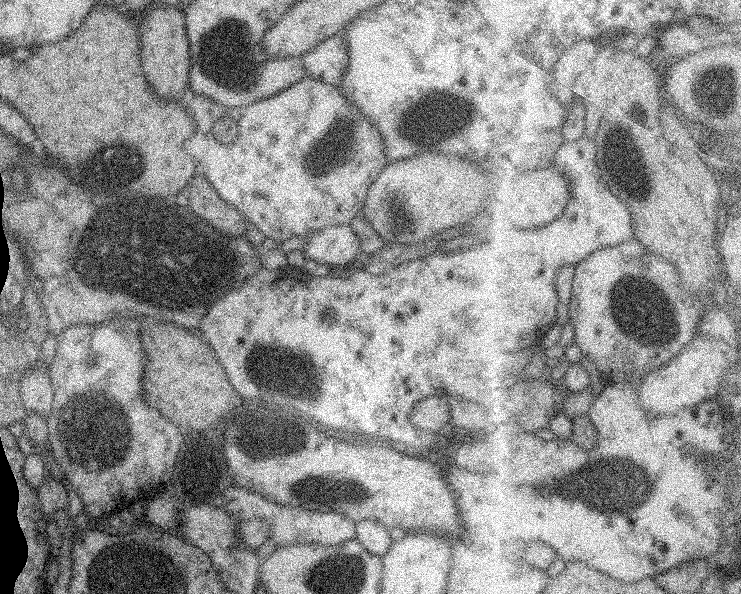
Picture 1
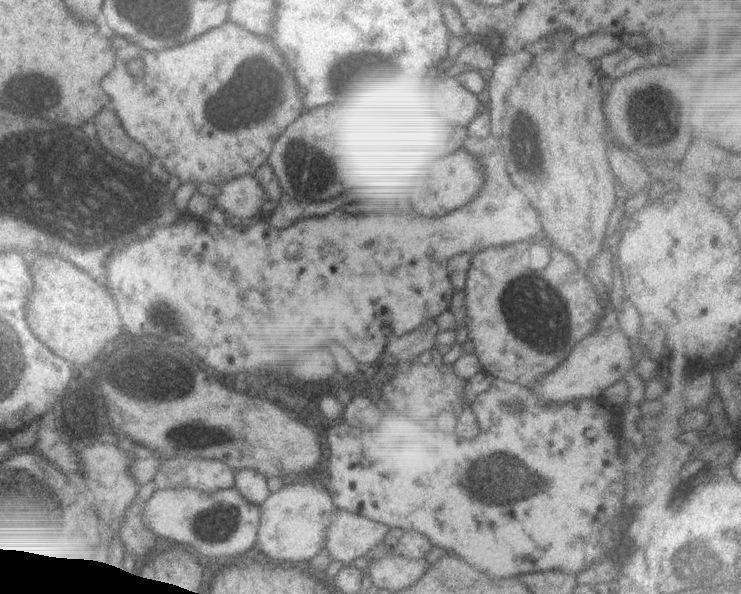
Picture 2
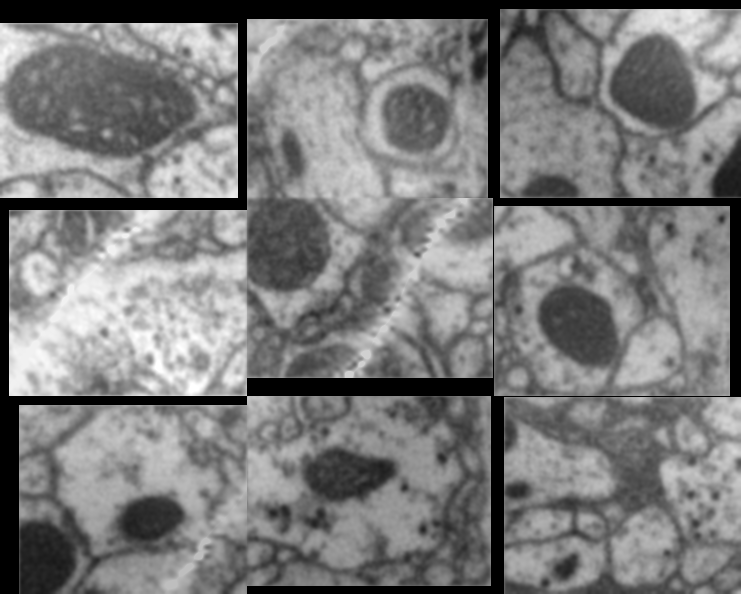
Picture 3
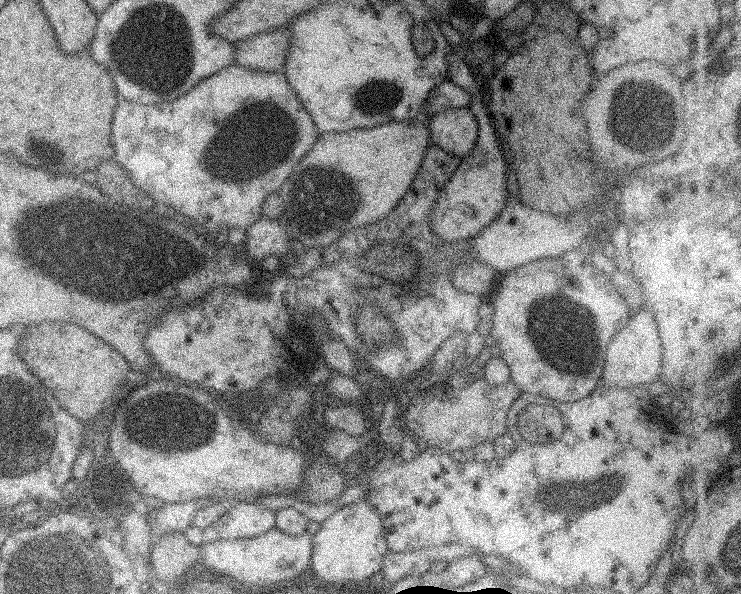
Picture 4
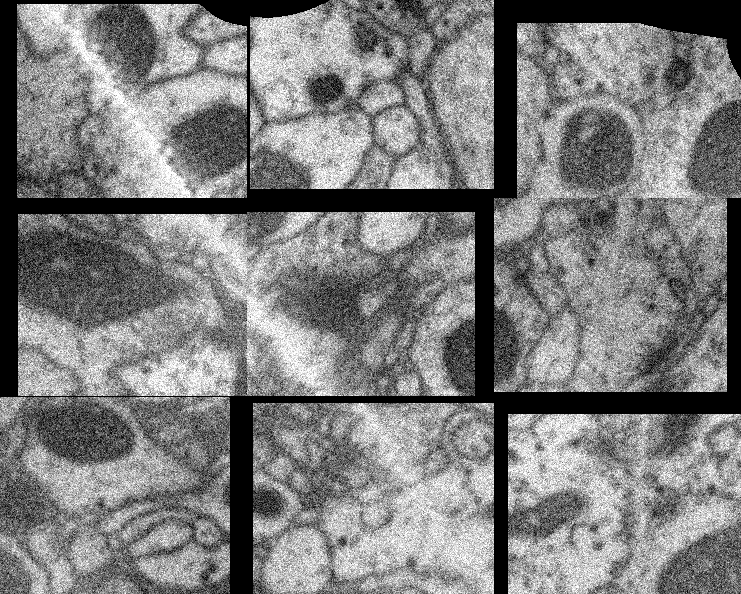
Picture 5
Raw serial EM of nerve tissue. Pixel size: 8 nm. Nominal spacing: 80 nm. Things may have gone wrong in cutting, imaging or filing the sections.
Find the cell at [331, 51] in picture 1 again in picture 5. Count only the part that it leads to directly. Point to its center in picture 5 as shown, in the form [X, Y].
[238, 55]

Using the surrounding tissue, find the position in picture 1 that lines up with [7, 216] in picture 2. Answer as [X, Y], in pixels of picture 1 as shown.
[109, 288]

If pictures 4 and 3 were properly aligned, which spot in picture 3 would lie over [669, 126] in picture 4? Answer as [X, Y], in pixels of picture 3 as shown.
[438, 127]

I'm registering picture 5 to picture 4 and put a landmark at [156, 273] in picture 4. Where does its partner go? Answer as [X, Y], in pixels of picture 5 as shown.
[117, 301]

